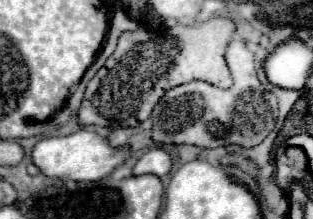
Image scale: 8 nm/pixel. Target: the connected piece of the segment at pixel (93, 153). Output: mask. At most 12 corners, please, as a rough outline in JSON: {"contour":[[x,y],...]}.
{"contour":[[85,128],[35,144],[33,164],[59,180],[97,182],[129,156]]}

